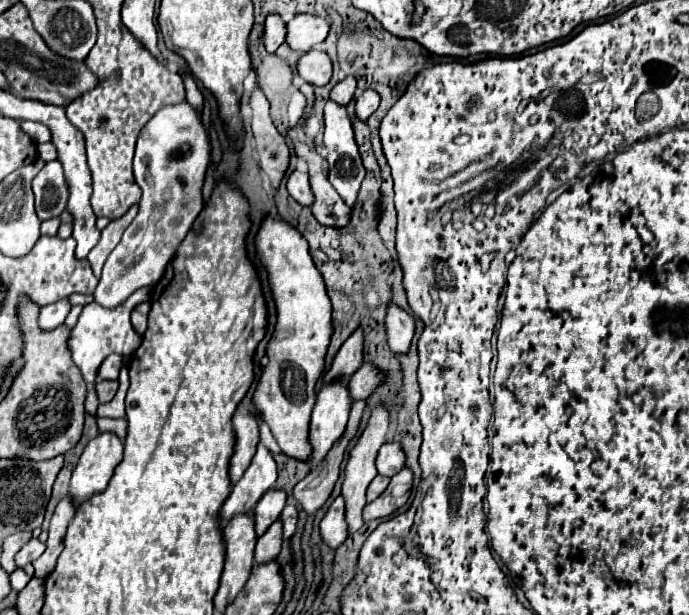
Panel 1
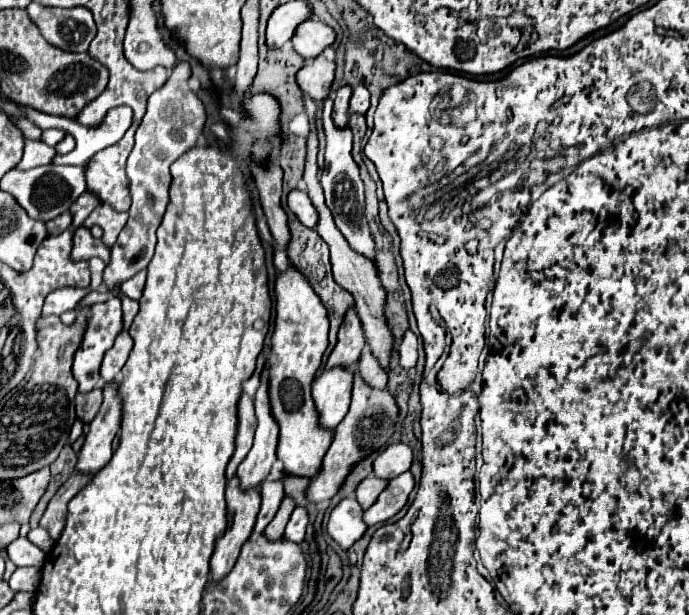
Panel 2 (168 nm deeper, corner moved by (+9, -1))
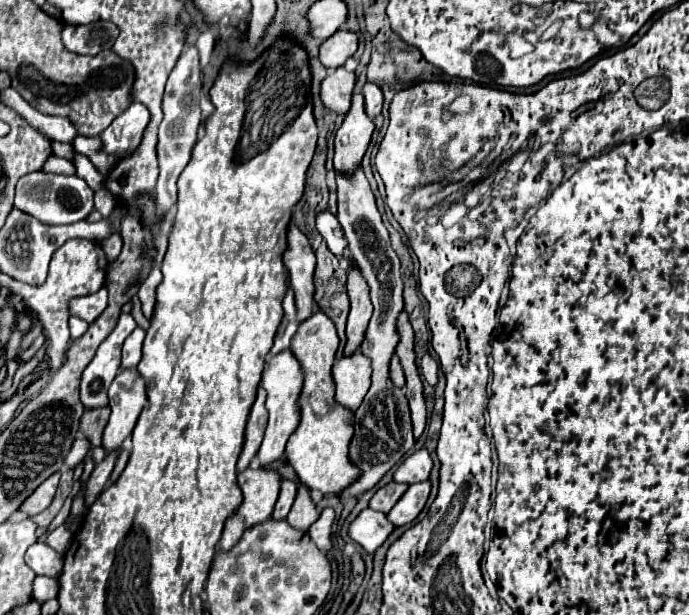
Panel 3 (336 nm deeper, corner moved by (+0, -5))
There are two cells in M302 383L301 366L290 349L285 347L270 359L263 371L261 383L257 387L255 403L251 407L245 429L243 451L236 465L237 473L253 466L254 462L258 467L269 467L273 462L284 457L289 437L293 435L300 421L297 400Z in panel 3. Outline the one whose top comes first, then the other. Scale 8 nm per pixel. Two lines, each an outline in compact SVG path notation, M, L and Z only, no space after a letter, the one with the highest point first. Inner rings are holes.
M283 348L281 352L273 356L266 369L264 369L261 383L266 392L266 409L268 412L268 426L265 429L263 443L256 454L255 464L258 467L269 467L284 457L286 444L293 435L300 421L297 400L303 383L303 374L297 358L290 349Z
M259 385L256 391L255 403L251 407L251 413L247 421L243 451L241 451L236 465L237 473L241 473L250 466L253 466L259 447L263 443L267 426L266 392L265 389L262 389L262 385Z

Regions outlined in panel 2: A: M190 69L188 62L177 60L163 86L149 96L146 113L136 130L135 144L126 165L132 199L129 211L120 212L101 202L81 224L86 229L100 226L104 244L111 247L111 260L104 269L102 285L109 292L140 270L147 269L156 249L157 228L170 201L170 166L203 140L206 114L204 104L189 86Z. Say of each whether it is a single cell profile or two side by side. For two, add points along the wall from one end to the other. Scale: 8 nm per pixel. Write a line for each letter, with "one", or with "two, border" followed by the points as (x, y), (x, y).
A: two, border (129, 211), (123, 227), (111, 246)

